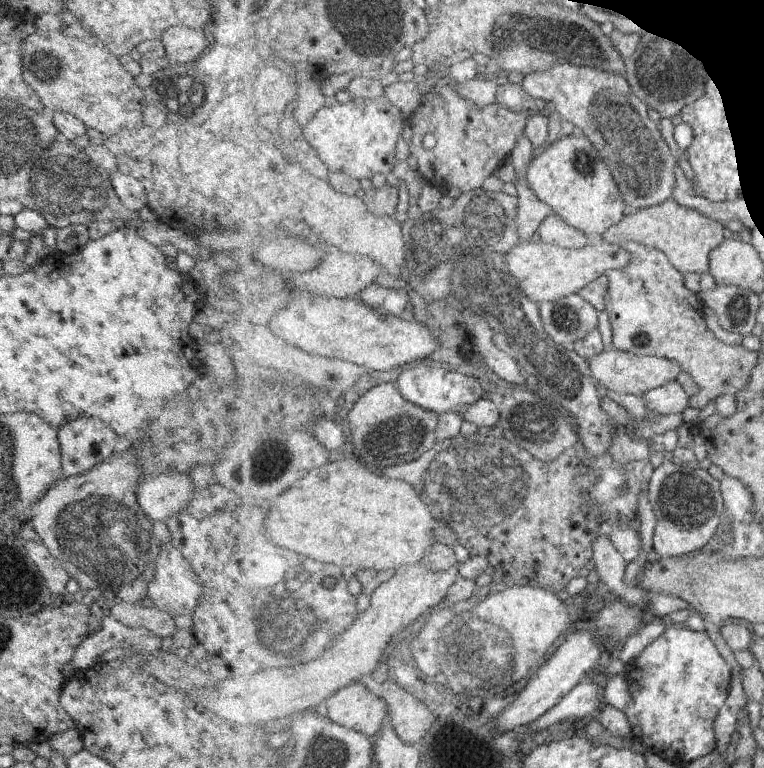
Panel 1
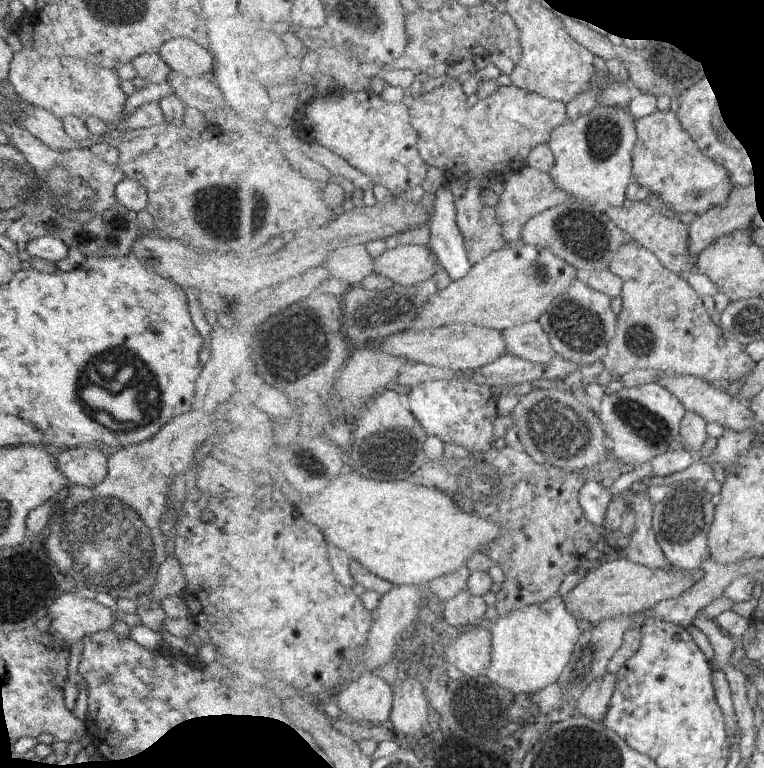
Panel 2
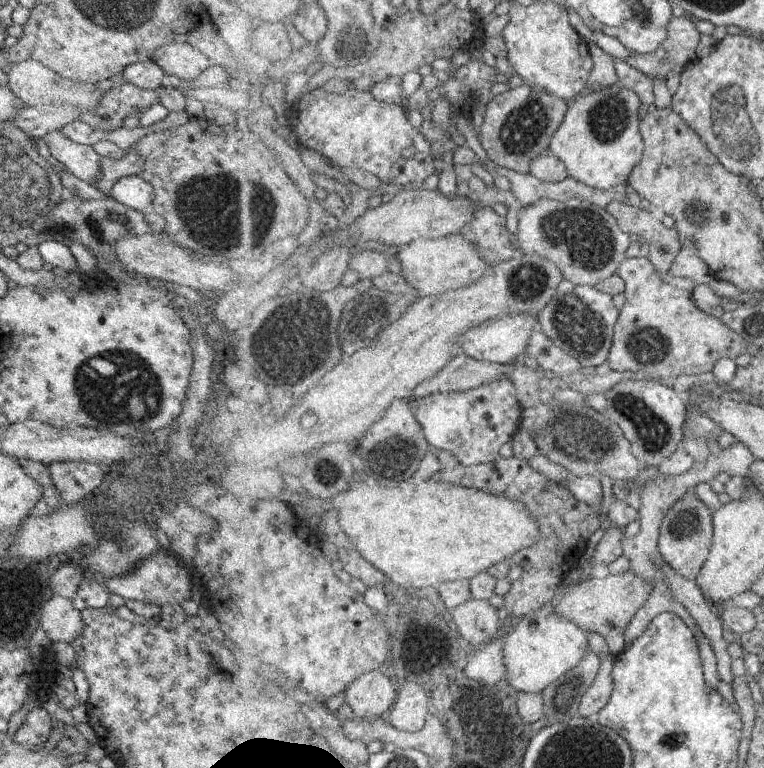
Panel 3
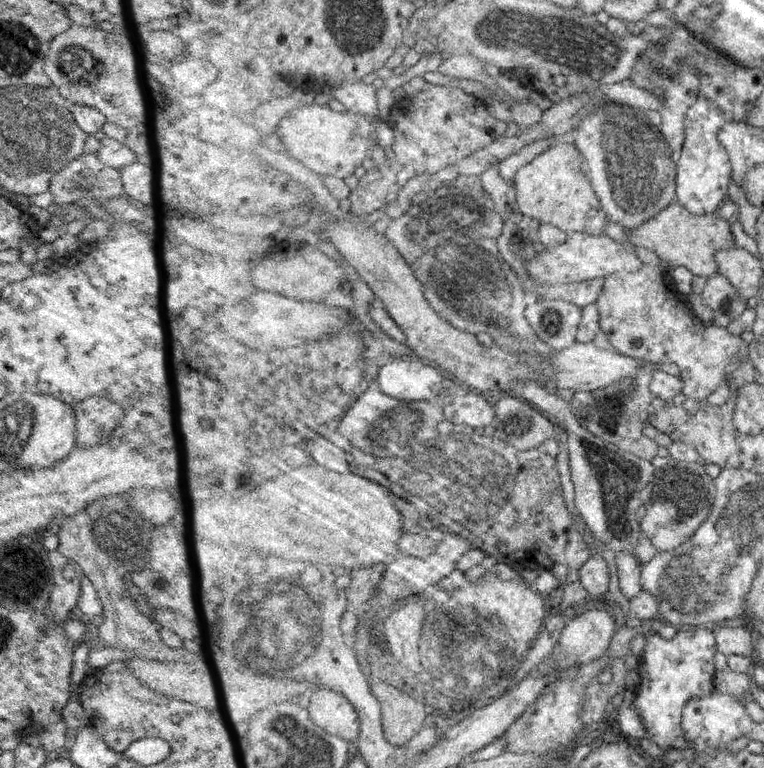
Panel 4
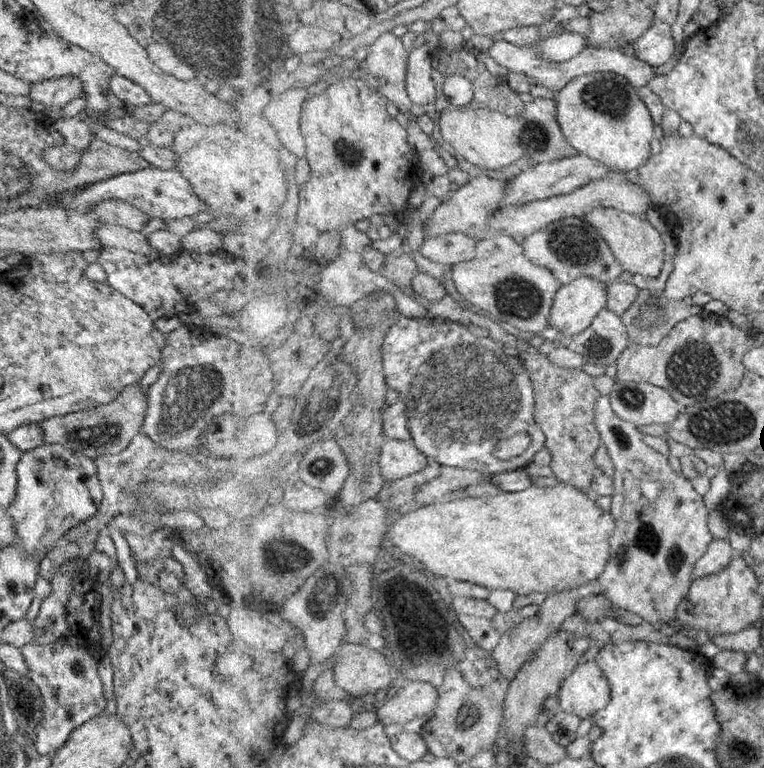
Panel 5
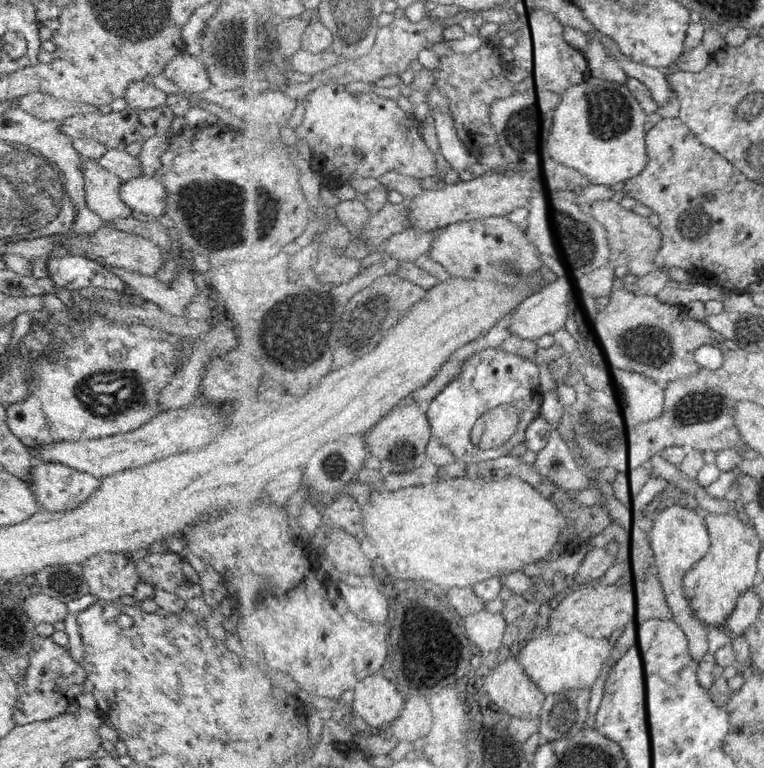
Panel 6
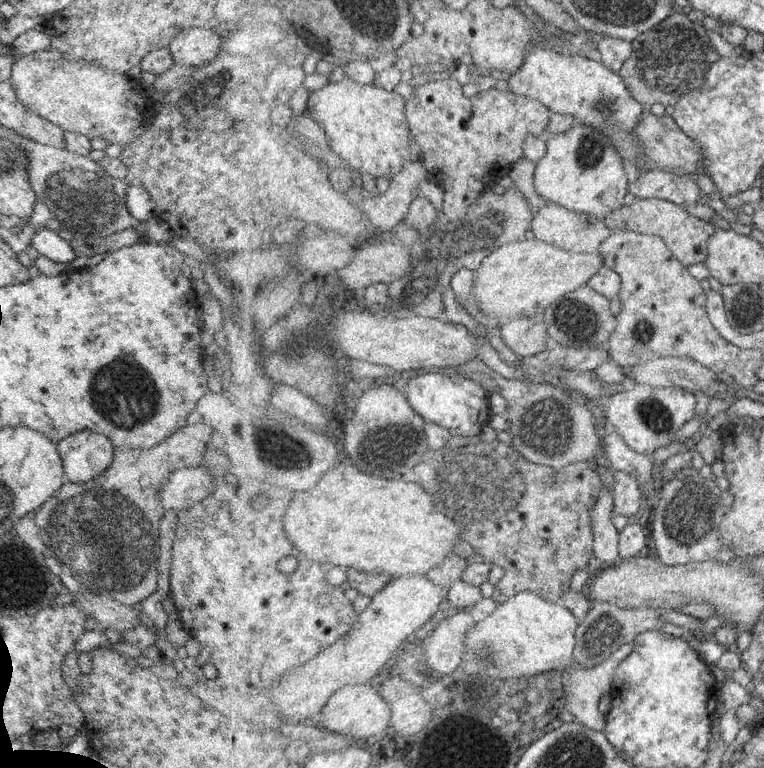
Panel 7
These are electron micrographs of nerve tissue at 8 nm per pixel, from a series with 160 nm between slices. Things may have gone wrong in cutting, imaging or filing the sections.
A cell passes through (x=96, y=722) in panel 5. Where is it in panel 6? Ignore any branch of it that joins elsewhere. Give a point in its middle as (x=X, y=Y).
(x=38, y=749)

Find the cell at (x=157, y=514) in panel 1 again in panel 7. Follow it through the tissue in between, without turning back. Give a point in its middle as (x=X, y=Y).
(x=185, y=487)

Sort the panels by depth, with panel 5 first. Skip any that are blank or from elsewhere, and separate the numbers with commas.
5, 6, 3, 2, 7, 1, 4

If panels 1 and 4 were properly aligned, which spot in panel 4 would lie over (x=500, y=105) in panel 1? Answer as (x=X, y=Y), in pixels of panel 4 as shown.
(x=493, y=106)

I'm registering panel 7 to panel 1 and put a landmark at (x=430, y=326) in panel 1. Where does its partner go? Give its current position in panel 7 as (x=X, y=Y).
(x=432, y=326)

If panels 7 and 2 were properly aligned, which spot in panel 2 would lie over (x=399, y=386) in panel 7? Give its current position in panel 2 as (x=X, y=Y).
(x=398, y=386)

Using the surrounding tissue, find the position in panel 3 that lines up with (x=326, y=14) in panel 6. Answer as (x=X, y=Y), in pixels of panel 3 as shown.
(x=326, y=11)

